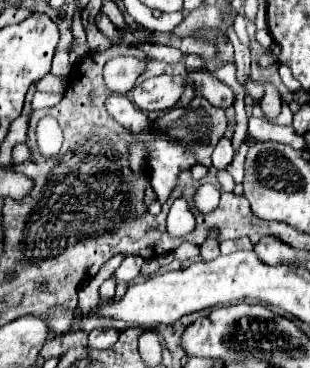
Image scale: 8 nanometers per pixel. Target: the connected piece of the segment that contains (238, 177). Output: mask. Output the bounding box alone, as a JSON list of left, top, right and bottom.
[228,144,248,184]

